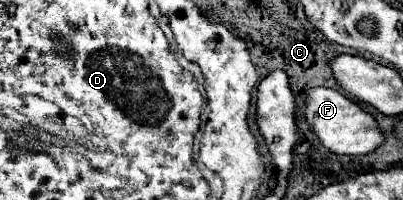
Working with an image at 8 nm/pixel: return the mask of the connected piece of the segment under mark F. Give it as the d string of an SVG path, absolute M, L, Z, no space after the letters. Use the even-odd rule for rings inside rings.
M313 88L305 104L305 118L311 124L315 136L321 140L321 144L335 154L349 154L349 156L371 154L385 142L385 136L377 120L369 112L359 108L353 100L343 96L339 90Z

